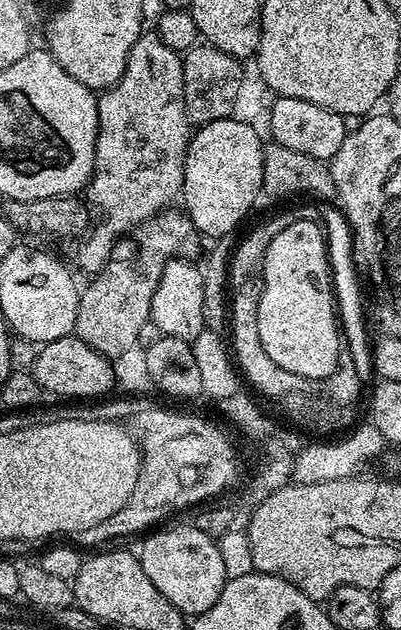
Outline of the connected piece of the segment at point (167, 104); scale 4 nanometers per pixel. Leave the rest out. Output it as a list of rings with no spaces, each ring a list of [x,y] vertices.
[[[144,32],[133,44],[125,72],[116,86],[98,95],[99,135],[95,145],[95,171],[85,187],[86,201],[99,214],[93,229],[78,243],[75,262],[87,273],[94,276],[105,268],[111,249],[120,238],[131,233],[136,226],[149,220],[155,214],[168,209],[171,202],[180,197],[183,189],[183,165],[187,145],[191,142],[193,123],[187,117],[183,95],[183,59],[180,51],[169,48],[158,33]]]

